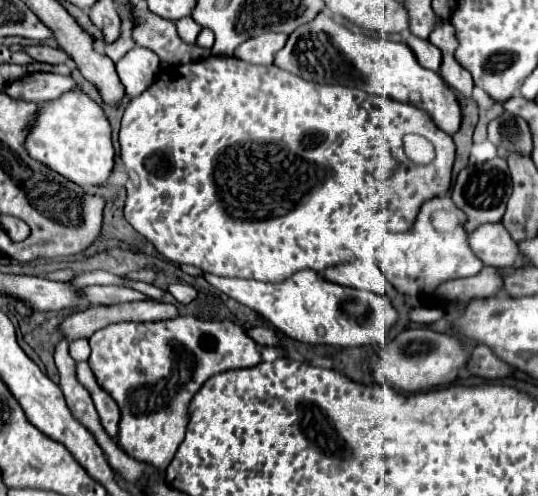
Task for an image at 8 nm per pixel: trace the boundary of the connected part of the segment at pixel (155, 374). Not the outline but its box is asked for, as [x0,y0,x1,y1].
[89,316,261,468]

